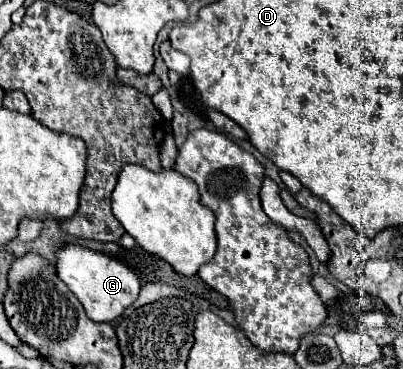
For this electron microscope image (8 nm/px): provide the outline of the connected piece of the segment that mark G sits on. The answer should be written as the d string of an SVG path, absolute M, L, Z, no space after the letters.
M68 243L56 251L56 273L84 305L86 315L98 323L116 321L124 313L124 309L138 299L140 281L130 267L126 267L114 257L108 257L82 245Z

